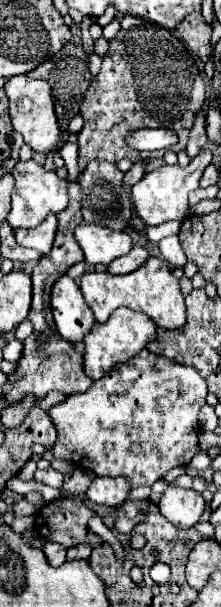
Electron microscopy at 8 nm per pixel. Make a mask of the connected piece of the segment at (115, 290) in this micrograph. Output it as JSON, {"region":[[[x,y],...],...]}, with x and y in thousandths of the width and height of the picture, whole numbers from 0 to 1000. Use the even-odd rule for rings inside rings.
{"region":[[[679,423],[624,446],[597,446],[561,456],[398,446],[362,460],[362,476],[443,532],[489,529],[507,512],[525,512],[534,506],[643,512],[733,542],[814,542],[842,532],[842,506],[805,473],[805,460],[778,453],[769,437],[715,423]]]}

